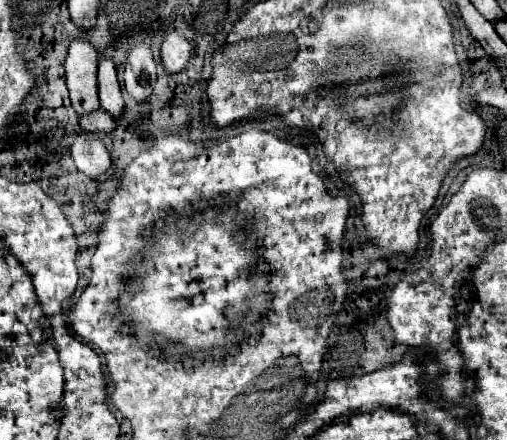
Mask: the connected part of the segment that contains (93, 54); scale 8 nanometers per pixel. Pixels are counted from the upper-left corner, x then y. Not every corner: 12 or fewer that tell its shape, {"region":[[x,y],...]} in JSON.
{"region":[[74,40],[66,84],[78,116],[96,112],[98,52]]}

